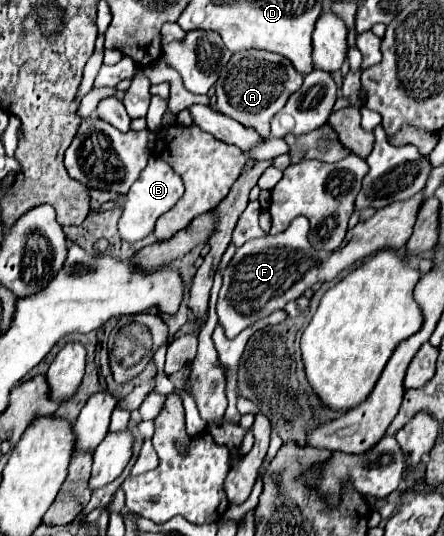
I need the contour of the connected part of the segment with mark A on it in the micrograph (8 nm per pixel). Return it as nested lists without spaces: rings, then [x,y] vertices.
[[[243,50],[233,54],[221,70],[219,80],[215,82],[217,104],[213,108],[243,126],[257,130],[261,138],[269,138],[271,118],[285,106],[289,96],[301,88],[301,84],[303,76],[293,70],[293,64],[287,58],[263,50]]]

